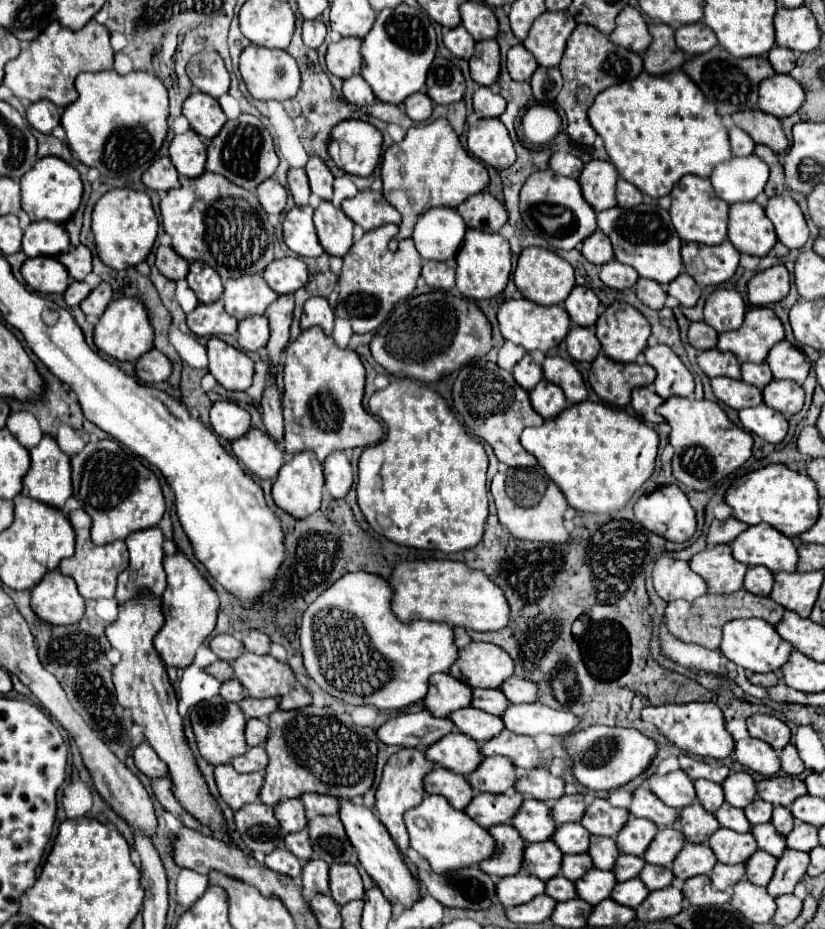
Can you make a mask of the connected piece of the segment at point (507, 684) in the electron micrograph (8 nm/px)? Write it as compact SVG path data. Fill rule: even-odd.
M518 677L506 679L506 681L498 687L498 691L502 691L504 697L506 697L510 703L514 703L514 705L518 705L518 703L534 703L534 695L536 695L534 685L530 685L528 681L522 681L522 679L518 679Z

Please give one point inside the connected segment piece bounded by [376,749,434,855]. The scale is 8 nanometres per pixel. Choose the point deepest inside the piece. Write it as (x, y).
(401, 787)

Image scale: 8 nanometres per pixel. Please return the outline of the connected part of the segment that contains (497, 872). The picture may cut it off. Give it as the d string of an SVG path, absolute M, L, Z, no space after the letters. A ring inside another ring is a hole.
M494 825L488 829L488 833L496 841L496 853L490 859L484 859L478 863L478 867L488 873L490 877L506 877L520 871L522 865L522 849L524 841L510 829L510 825Z

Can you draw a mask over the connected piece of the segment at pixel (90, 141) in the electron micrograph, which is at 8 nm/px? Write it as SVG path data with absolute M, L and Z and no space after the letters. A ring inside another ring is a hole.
M114 69L100 73L80 73L76 77L78 99L68 105L62 113L62 127L68 135L68 145L78 153L86 167L96 167L106 177L124 177L130 171L148 165L160 151L168 133L168 91L164 83L144 71L132 71L126 77L118 75Z

